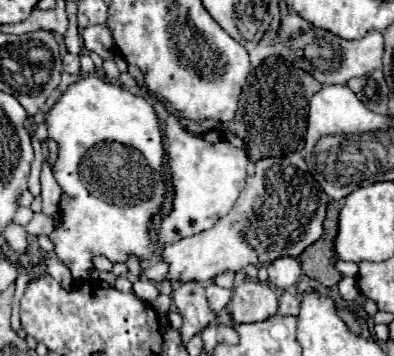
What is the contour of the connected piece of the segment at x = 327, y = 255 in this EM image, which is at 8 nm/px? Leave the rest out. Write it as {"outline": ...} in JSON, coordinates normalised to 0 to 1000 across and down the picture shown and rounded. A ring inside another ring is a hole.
{"outline":[[[838,567],[832,601],[822,618],[822,663],[797,680],[787,697],[777,697],[751,730],[766,747],[766,764],[787,781],[802,781],[812,798],[848,809],[868,770],[853,758],[853,708],[848,708],[848,674],[858,657],[858,601],[863,601],[868,567]]]}

